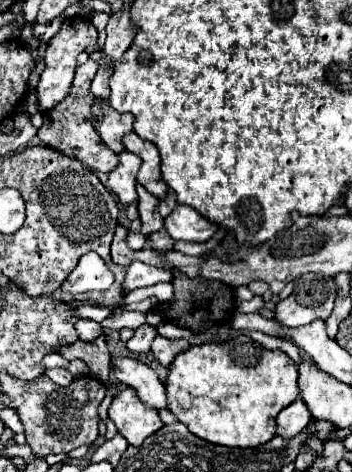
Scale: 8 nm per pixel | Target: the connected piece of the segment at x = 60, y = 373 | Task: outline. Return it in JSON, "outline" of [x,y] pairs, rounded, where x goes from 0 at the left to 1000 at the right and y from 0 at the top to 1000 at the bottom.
{"outline":[[[142,780],[142,784],[131,784],[131,797],[165,818],[193,818],[210,805],[188,780]]]}

